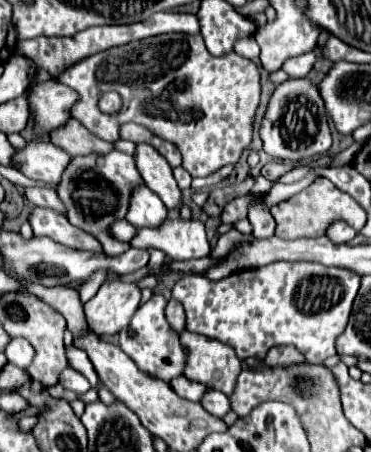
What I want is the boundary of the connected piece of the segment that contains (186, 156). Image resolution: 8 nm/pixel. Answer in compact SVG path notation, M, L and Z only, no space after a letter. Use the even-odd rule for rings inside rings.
M159 35L141 43L133 41L117 49L107 49L73 65L59 77L59 81L81 95L81 101L71 109L71 115L93 135L101 137L103 141L117 141L117 127L121 123L133 121L143 125L157 137L177 145L183 155L183 167L191 173L191 177L207 177L221 167L239 161L243 151L251 145L253 119L261 99L259 65L237 53L213 57L207 53L201 35ZM107 91L117 91L123 97L123 107L117 115L97 111L97 101L101 93Z

